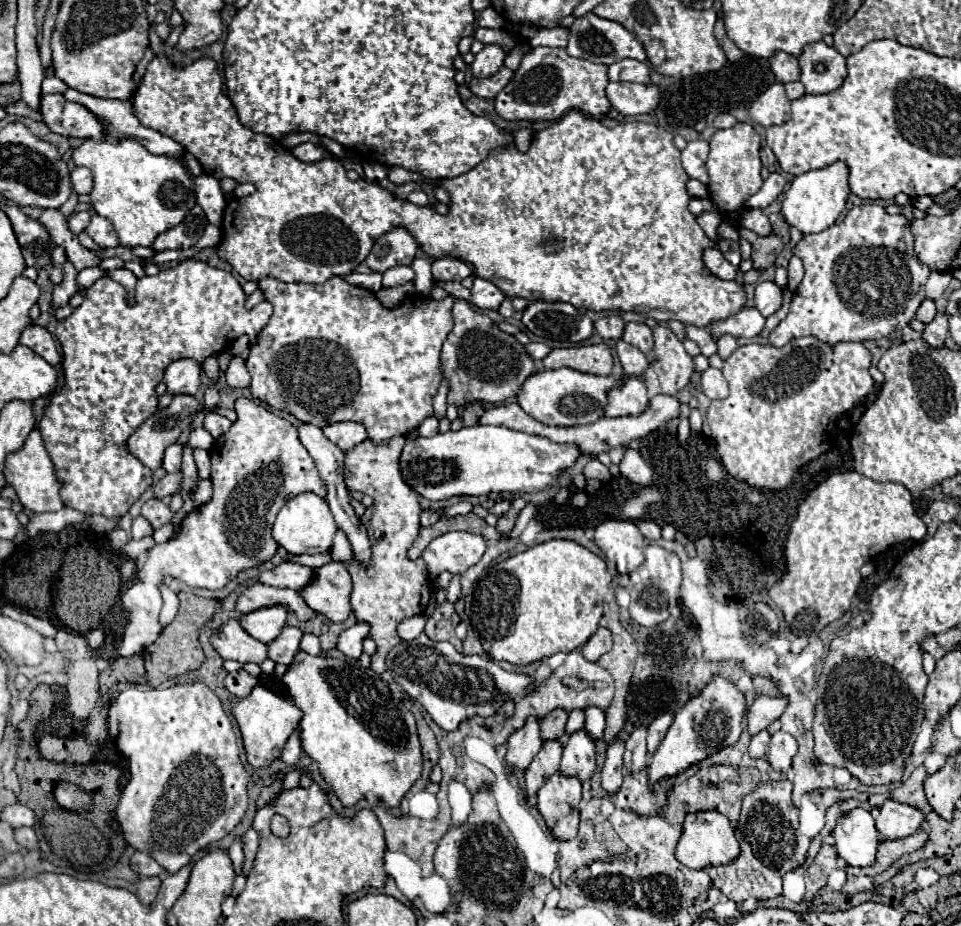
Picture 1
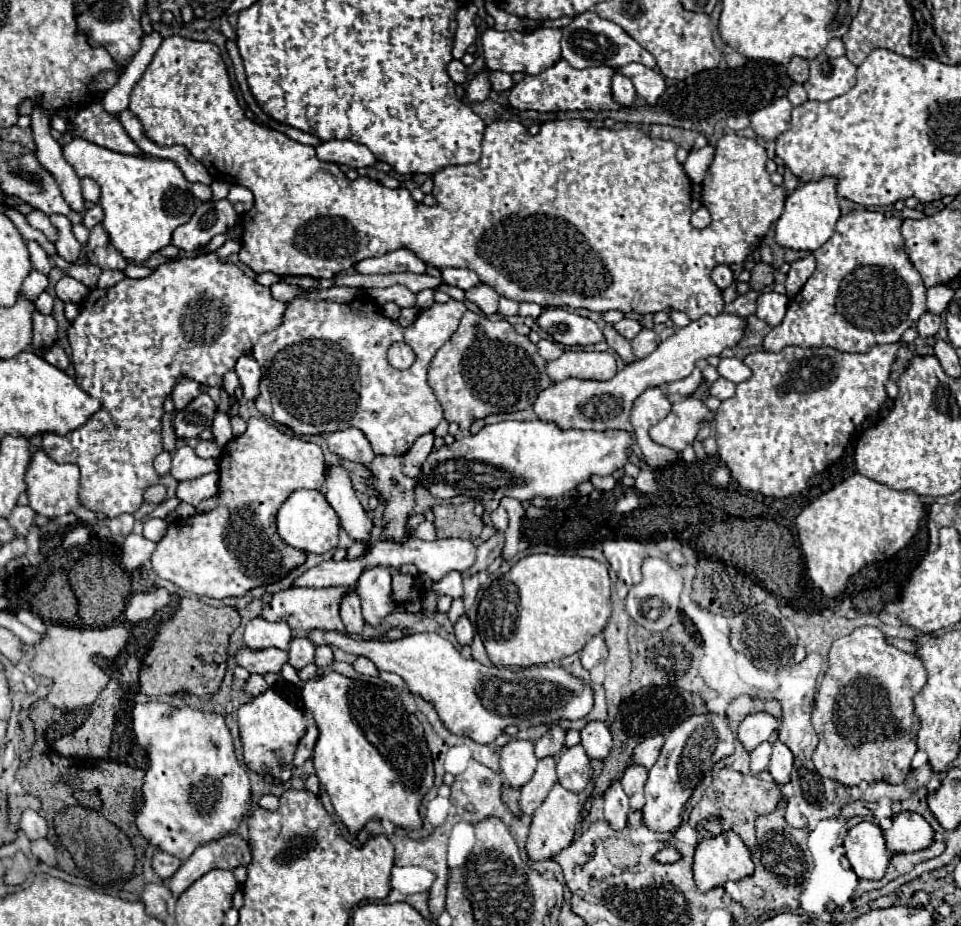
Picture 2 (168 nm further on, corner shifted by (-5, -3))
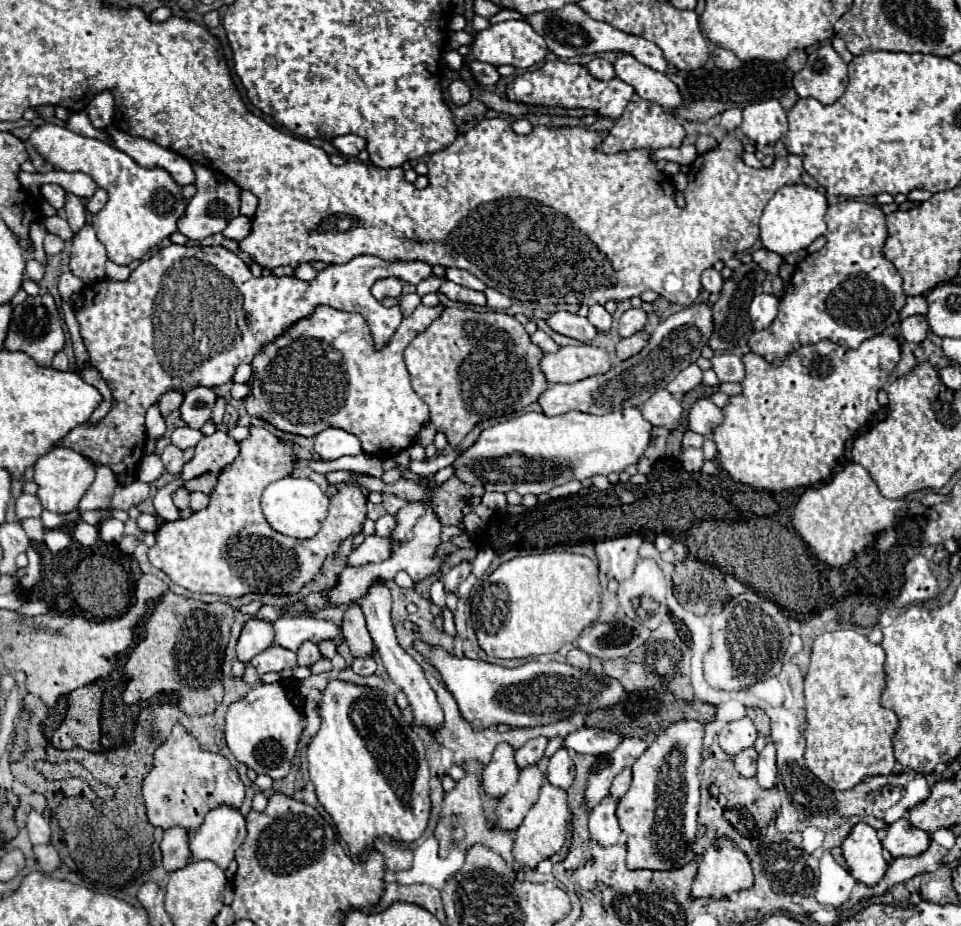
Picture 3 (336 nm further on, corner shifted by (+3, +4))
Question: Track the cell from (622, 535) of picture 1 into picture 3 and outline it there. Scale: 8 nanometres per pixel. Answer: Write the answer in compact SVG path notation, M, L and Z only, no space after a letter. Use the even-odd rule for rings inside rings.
M620 536L598 542L596 558L600 562L600 572L604 572L608 578L616 578L618 582L630 578L638 562L640 544L640 536Z

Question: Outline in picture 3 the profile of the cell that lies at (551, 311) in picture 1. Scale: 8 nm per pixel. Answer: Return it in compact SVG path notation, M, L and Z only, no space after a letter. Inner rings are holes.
M556 312L552 314L548 320L548 326L552 330L556 330L558 334L576 338L578 342L590 342L596 336L596 328L588 322L588 318L578 316L578 314L570 314L570 312Z

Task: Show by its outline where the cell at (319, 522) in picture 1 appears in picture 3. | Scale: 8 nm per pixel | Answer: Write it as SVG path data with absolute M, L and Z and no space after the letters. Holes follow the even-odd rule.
M286 476L286 478L280 478L280 480L272 482L264 490L260 506L262 506L264 518L268 520L268 524L276 532L292 536L292 538L310 538L322 526L322 522L324 522L324 518L328 514L328 502L330 500L326 498L326 494L312 480Z

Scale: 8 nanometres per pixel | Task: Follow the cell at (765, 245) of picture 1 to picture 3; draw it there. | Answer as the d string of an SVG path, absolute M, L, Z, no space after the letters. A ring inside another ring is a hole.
M742 264L738 270L734 270L734 274L724 282L724 288L720 292L720 298L716 300L716 304L712 306L712 316L714 316L714 332L708 340L708 346L714 352L728 352L736 346L744 346L748 342L748 338L752 336L752 328L750 328L750 316L748 316L748 306L750 300L754 298L756 292L756 284L762 284L766 278L766 272L756 264Z

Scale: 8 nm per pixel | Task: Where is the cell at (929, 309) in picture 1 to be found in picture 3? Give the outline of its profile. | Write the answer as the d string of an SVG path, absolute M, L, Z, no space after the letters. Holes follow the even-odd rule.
M910 316L902 322L902 336L906 342L912 342L912 344L920 344L928 334L928 320L926 316Z

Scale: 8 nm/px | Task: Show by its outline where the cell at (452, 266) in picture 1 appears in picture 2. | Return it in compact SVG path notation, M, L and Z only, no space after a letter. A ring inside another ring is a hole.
M442 269L442 279L448 283L448 285L454 285L454 287L460 287L464 291L468 291L470 287L476 287L480 283L480 277L470 271L470 269Z

